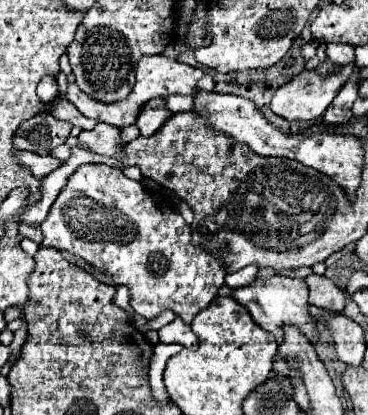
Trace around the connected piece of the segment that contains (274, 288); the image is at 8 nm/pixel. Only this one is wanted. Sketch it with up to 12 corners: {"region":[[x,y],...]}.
{"region":[[299,277],[253,281],[233,297],[277,343],[285,325],[315,345],[309,287]]}

